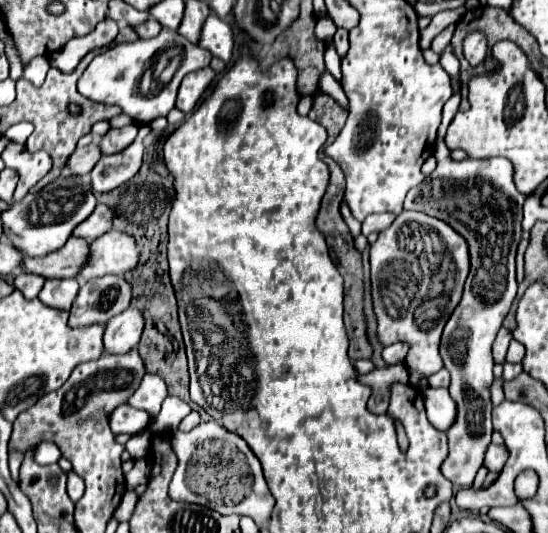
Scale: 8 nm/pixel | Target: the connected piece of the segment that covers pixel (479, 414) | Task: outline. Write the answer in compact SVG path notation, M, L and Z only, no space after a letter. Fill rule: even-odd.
M443 141L435 143L435 157L437 157L437 169L417 187L413 187L407 193L405 209L421 211L427 215L433 215L447 225L451 225L465 241L469 243L469 257L471 257L471 271L465 281L465 291L461 303L455 307L453 315L449 317L443 337L441 337L441 359L445 363L445 369L451 373L451 385L449 393L457 403L457 421L449 429L449 457L443 463L443 475L457 487L471 487L473 479L483 465L483 453L487 445L491 443L491 397L489 387L493 383L493 357L491 357L491 345L497 337L497 331L503 325L505 315L511 309L511 303L517 295L517 281L515 281L515 255L517 245L521 241L521 221L523 221L523 203L525 195L521 195L513 183L513 165L505 157L491 157L491 159L463 159L453 161L451 151L445 147Z

